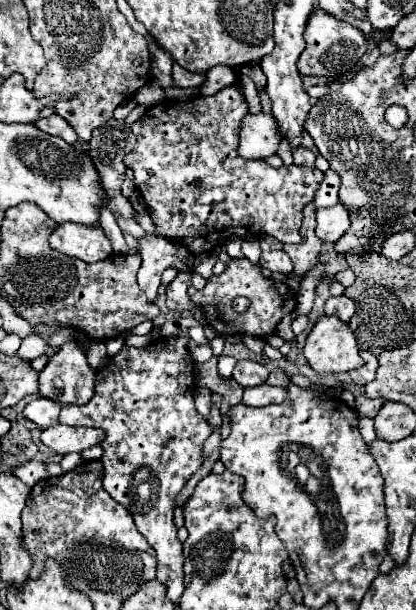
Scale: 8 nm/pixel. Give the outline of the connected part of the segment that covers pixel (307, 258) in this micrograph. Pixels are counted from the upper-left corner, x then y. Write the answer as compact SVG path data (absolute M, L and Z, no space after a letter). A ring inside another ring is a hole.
M309 203L305 205L303 209L303 225L301 225L301 237L303 237L303 243L299 245L283 245L283 251L291 257L291 261L295 263L295 277L297 279L287 279L285 283L297 293L299 291L299 285L303 281L303 277L317 265L317 257L319 257L319 251L321 251L321 241L317 239L315 235L315 203Z

